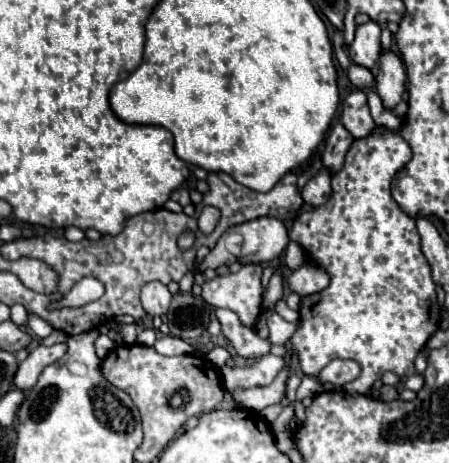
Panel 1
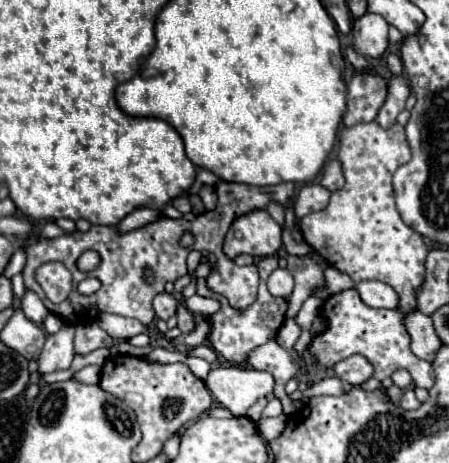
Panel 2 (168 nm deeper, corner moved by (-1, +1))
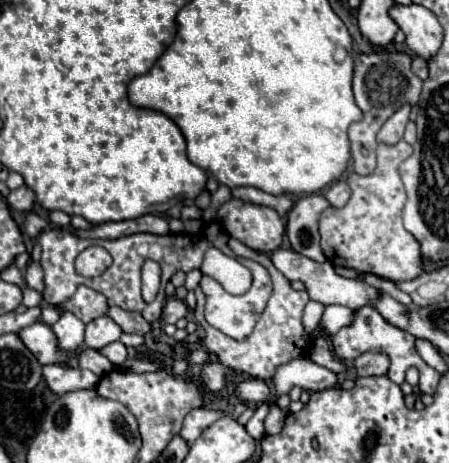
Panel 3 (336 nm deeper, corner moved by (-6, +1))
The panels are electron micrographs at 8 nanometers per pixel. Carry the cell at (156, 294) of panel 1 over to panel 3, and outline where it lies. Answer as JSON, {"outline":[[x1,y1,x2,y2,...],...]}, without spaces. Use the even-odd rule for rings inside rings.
{"outline":[[168,298,166,306,164,306,164,310,162,310,162,320,164,320,166,324,176,324,176,320,184,318,186,312,188,312,188,306,186,306,182,300,178,300,178,298]]}

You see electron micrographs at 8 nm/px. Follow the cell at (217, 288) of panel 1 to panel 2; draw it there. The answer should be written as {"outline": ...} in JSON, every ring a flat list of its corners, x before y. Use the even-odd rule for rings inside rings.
{"outline":[[265,256,261,260,257,260,259,266,259,274,261,274,261,282,259,282,259,296,255,300,255,304,251,304,245,312,237,314,237,310,233,310,227,300,221,294,213,294,209,292,209,288,203,284,203,280,197,280,197,294,205,296,205,298,215,298,219,300,221,308,211,316,211,332,209,332,209,342,213,346,213,350,223,356,227,362,231,364,243,364,249,358,249,352,263,346,267,340,275,338,283,320,285,320,285,312,287,312,287,298,275,298,269,294,265,282,269,278,269,274,279,266,279,256]]}

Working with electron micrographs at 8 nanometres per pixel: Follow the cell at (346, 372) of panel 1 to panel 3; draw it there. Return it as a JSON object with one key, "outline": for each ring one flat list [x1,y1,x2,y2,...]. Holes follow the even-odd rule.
{"outline":[[366,352,354,360,354,368,358,376,380,376,388,372,388,358,386,354]]}

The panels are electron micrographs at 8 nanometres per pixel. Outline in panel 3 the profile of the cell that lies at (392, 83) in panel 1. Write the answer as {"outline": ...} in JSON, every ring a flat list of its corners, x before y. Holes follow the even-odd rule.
{"outline":[[402,106,400,110,396,110,380,128,378,132,378,142,384,144,396,144,398,140,402,140,404,134,404,126,408,122,408,114,410,114,410,106]]}

